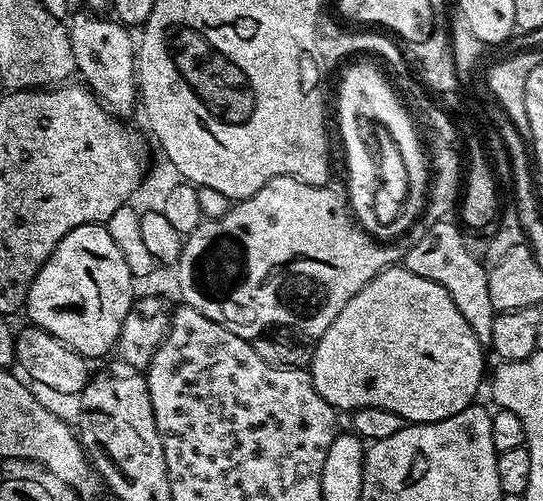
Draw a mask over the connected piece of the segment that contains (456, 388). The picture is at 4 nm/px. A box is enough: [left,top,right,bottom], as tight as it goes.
[309,264,485,424]

